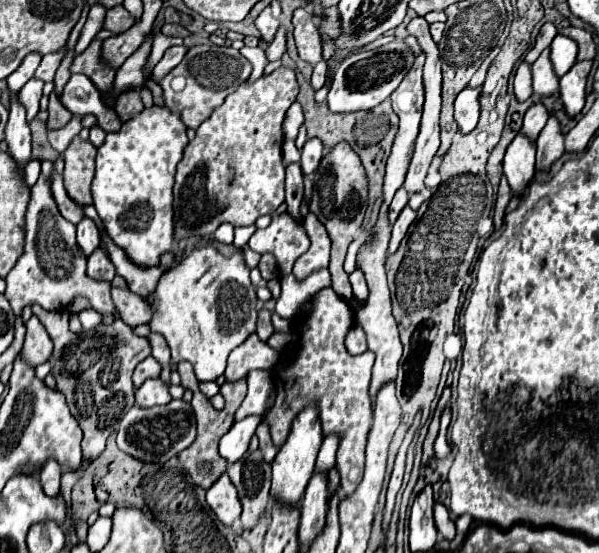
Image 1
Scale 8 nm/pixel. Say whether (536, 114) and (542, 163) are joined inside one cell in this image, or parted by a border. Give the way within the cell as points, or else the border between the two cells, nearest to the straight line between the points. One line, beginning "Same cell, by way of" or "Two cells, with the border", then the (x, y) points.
Two cells, with the border (535, 140), (537, 140), (539, 133), (541, 133), (543, 127), (545, 127), (545, 125), (547, 124), (550, 115)

